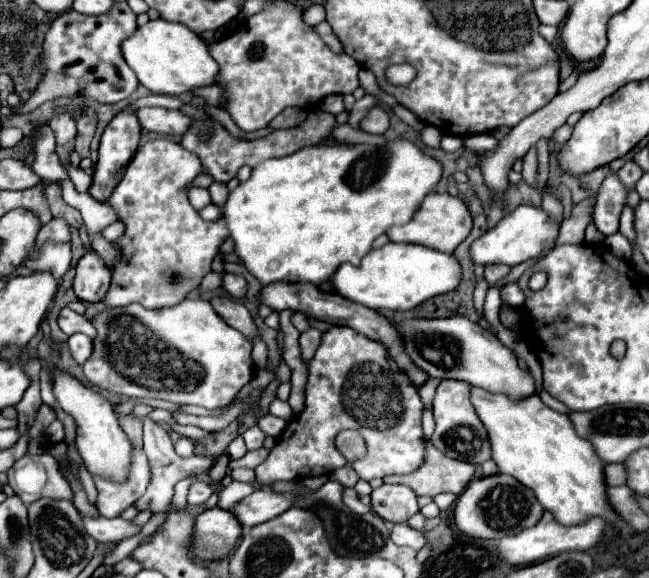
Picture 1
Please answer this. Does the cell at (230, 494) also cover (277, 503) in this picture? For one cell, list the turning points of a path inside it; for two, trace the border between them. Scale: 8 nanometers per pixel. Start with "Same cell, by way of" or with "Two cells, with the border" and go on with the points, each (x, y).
Two cells, with the border (231, 509), (232, 507), (234, 507), (236, 503), (239, 503), (239, 500), (249, 497), (255, 491), (255, 489)

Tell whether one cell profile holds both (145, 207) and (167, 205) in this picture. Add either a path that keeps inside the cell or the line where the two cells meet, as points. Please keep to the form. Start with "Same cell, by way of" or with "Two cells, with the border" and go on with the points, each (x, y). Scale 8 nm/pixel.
Same cell, by way of (158, 211)

